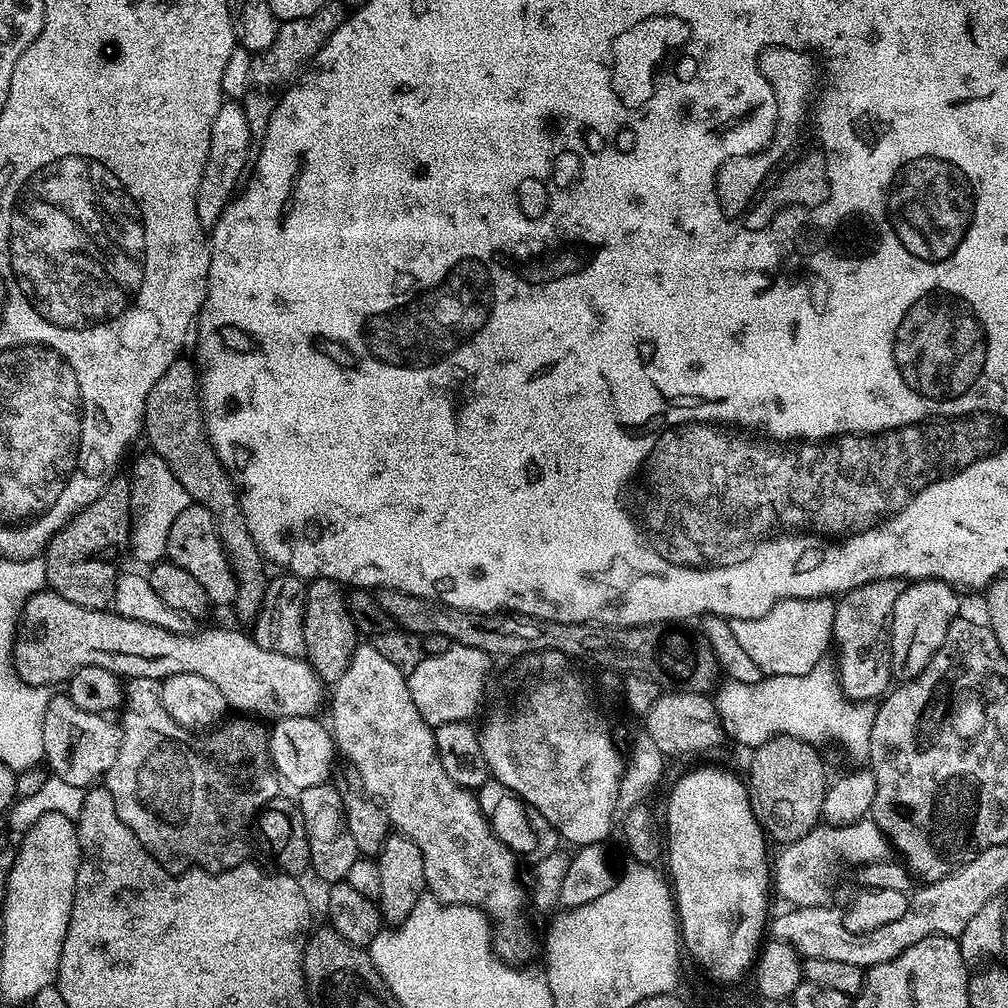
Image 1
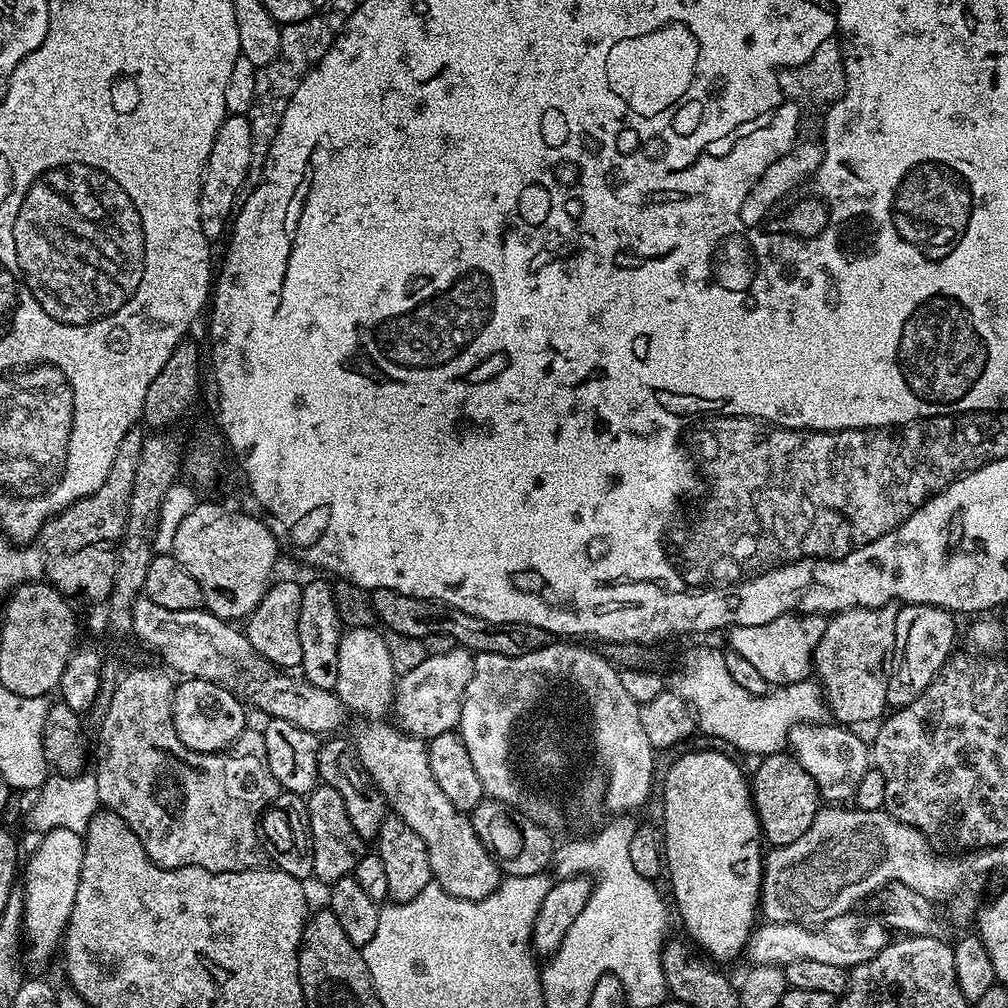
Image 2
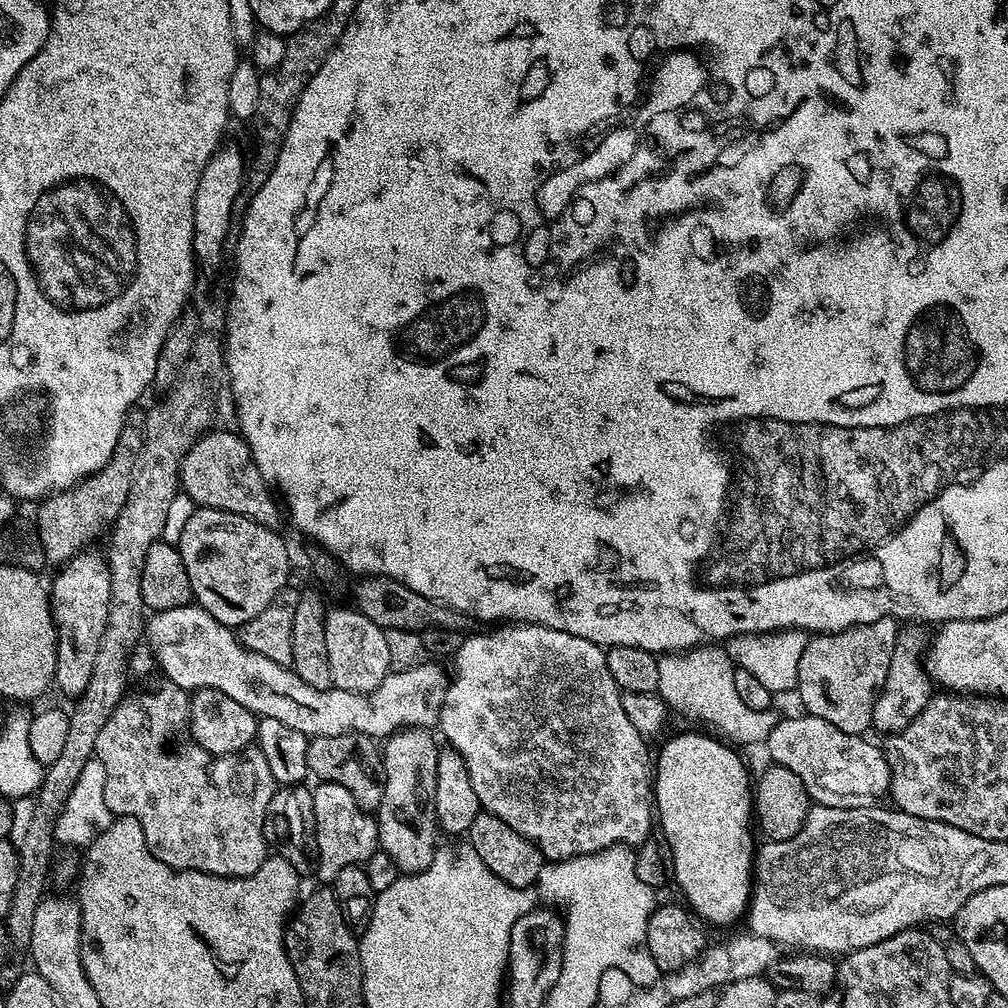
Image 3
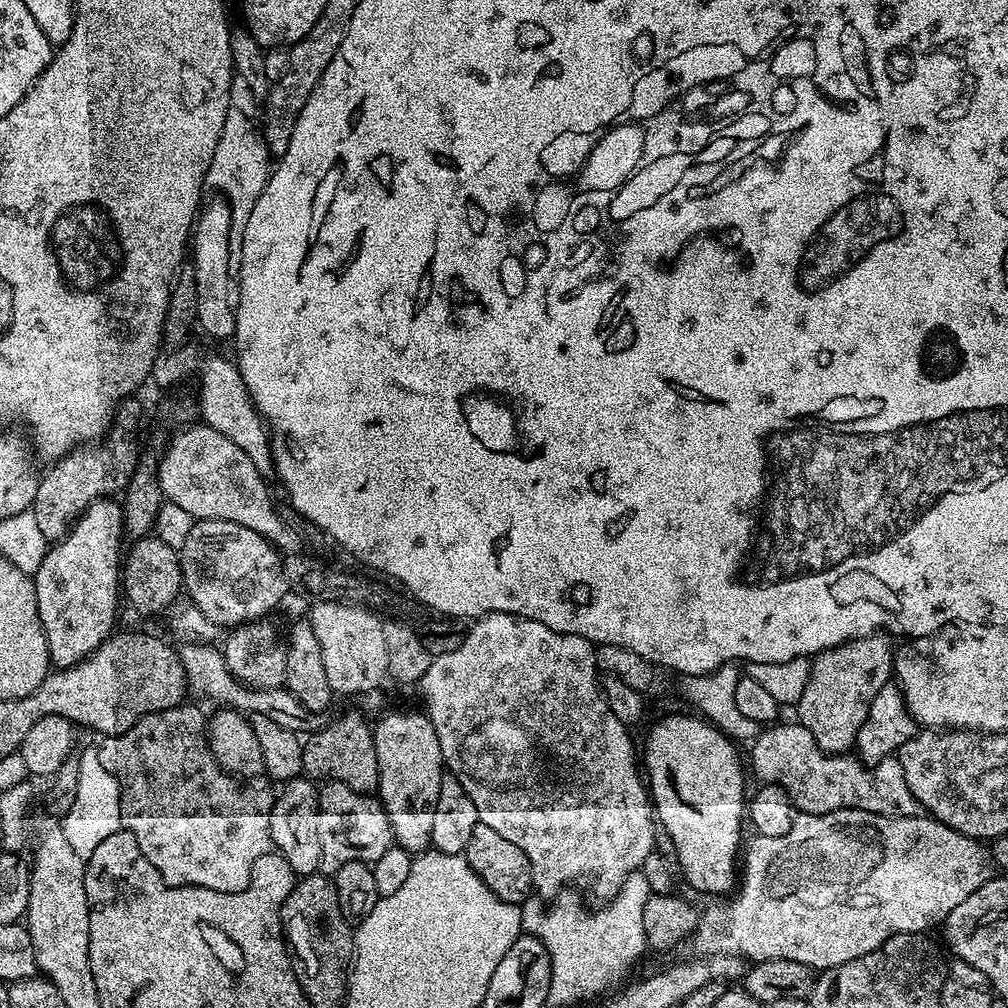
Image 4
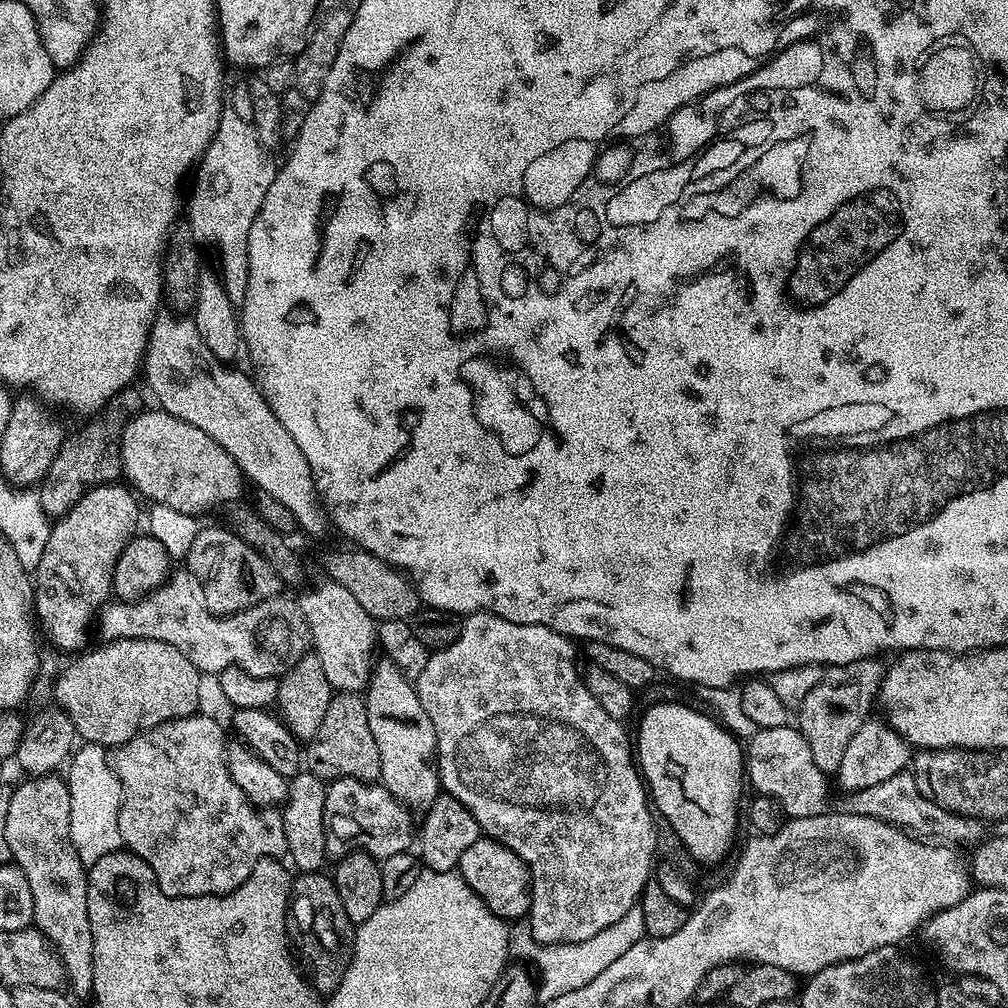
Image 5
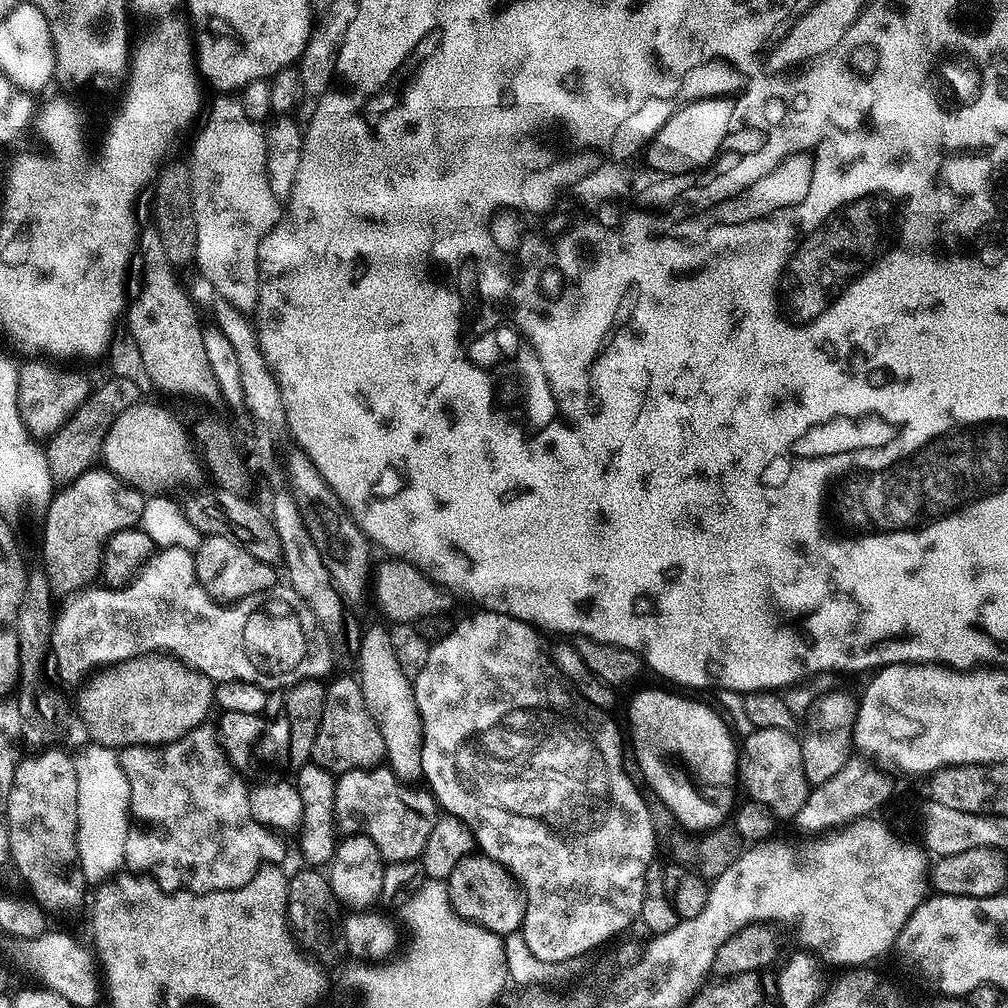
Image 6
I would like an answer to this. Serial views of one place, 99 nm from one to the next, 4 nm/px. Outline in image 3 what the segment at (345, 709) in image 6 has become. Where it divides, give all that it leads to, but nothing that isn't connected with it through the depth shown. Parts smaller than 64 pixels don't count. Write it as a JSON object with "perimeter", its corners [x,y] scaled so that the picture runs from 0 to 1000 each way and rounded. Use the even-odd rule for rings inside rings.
{"perimeter":[[[358,726],[335,728],[334,730],[312,730],[306,735],[304,744],[306,765],[314,775],[343,780],[347,792],[355,796],[360,806],[369,808],[376,802],[381,787],[381,771],[378,766],[379,746],[374,735]]]}

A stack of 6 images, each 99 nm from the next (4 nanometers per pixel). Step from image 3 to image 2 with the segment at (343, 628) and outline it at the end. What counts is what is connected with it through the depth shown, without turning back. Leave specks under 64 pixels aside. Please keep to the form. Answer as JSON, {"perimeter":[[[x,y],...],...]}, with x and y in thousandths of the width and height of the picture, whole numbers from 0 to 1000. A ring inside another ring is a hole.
{"perimeter":[[[372,622],[348,623],[337,632],[335,641],[335,677],[332,688],[346,707],[377,714],[386,709],[391,698],[391,684],[395,669],[387,661],[387,645],[383,645],[380,630]]]}

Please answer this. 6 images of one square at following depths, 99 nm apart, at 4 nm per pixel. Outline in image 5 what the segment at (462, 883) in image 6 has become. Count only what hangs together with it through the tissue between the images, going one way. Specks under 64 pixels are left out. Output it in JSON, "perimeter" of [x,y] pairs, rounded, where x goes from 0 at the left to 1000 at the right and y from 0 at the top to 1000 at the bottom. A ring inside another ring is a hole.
{"perimeter":[[[478,831],[474,835],[470,835],[470,839],[466,839],[458,847],[454,864],[457,871],[466,879],[466,883],[470,887],[474,887],[481,899],[490,908],[496,910],[497,913],[501,915],[509,915],[508,913],[519,914],[523,910],[528,900],[528,887],[526,884],[528,868],[524,866],[524,860],[519,855],[514,855],[514,849],[507,845],[501,837],[496,837],[487,831]]]}

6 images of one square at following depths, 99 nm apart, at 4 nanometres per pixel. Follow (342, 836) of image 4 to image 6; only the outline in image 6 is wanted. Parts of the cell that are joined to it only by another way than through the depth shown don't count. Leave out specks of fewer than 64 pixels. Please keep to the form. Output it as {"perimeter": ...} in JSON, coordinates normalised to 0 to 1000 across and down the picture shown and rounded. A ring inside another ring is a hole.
{"perimeter":[[[384,760],[338,766],[333,770],[331,802],[336,824],[365,829],[385,855],[416,853],[435,813],[432,790],[424,781],[404,782]]]}

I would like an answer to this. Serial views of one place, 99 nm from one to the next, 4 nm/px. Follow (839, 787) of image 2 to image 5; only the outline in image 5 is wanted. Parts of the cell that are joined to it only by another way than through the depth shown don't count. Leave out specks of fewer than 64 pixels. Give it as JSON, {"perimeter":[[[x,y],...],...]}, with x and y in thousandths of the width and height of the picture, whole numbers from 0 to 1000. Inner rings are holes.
{"perimeter":[[[793,721],[755,722],[740,738],[740,774],[747,778],[753,789],[774,799],[774,805],[782,812],[812,810],[818,805],[817,793],[821,790],[819,768],[808,760],[804,740]],[[901,764],[887,768],[887,772],[879,772],[879,776],[873,776],[871,780],[842,789],[840,793],[840,805],[846,810],[871,812],[875,815],[894,821],[909,833],[920,833],[923,837],[938,839],[960,837],[959,839],[964,839],[977,832],[978,829],[977,814],[965,810],[955,810],[931,800],[925,795],[924,790],[916,790],[913,787],[908,769]]]}

